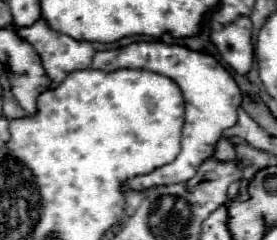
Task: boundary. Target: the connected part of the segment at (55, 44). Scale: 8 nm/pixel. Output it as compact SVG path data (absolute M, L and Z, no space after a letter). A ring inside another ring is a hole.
M37 20L29 28L21 28L17 34L27 40L41 56L43 68L51 78L49 90L59 86L71 72L85 70L93 62L95 50L89 42L81 42L71 36L61 36L51 28L45 28L43 20Z

